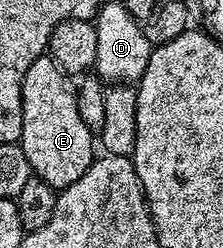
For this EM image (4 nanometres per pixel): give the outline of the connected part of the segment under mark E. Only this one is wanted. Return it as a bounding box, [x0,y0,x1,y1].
[18,55,97,191]

